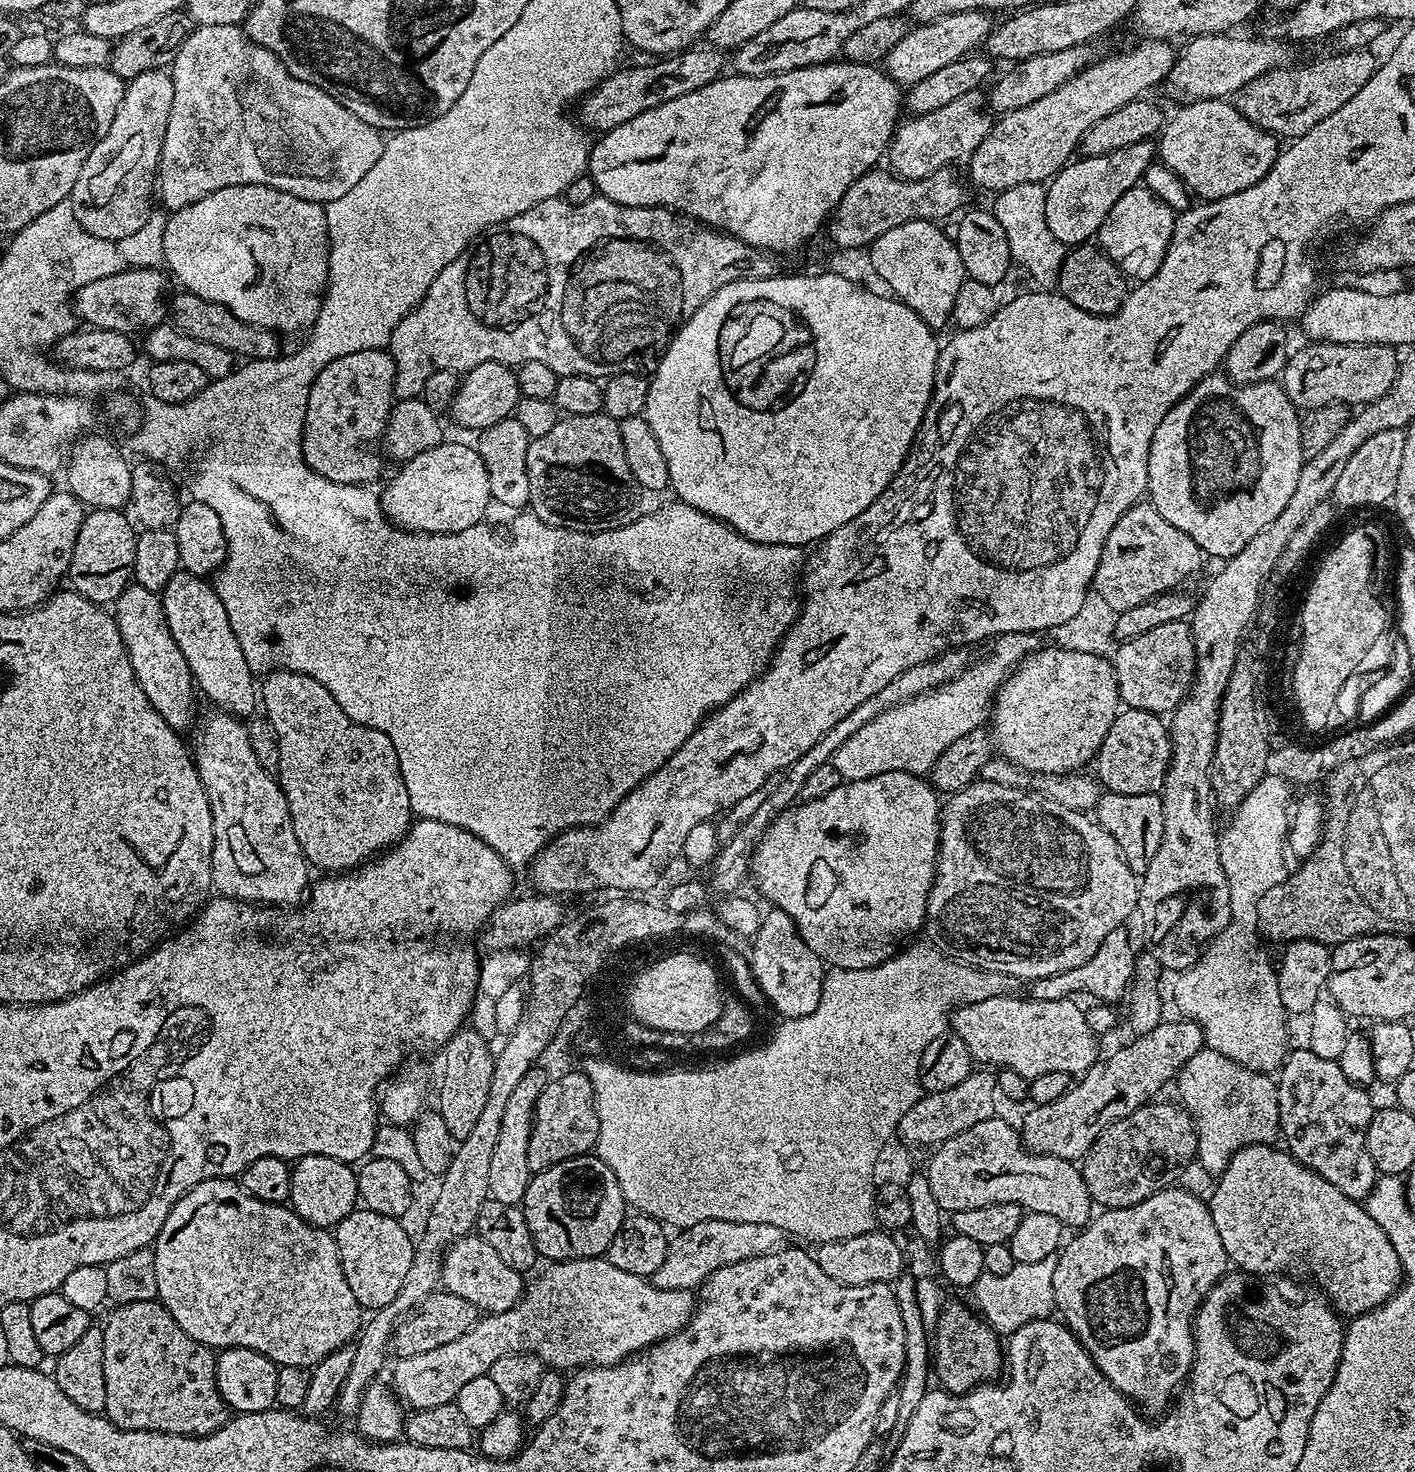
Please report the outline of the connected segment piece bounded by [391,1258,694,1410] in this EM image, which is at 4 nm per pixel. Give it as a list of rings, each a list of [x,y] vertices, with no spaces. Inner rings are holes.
[[[606,1258],[562,1260],[548,1266],[533,1284],[531,1281],[518,1303],[510,1310],[481,1315],[476,1325],[462,1334],[462,1338],[446,1342],[446,1346],[438,1346],[438,1350],[426,1350],[426,1354],[397,1359],[391,1383],[397,1397],[402,1398],[409,1409],[451,1404],[455,1401],[458,1390],[462,1390],[462,1386],[466,1386],[470,1378],[487,1376],[490,1366],[494,1366],[494,1362],[498,1362],[498,1358],[503,1356],[525,1352],[538,1357],[549,1369],[557,1370],[618,1364],[637,1352],[643,1352],[650,1345],[665,1340],[667,1336],[681,1332],[692,1319],[693,1311],[694,1296],[689,1290],[656,1288],[651,1279],[638,1274],[626,1274],[626,1270],[618,1270],[618,1266],[614,1266]]]

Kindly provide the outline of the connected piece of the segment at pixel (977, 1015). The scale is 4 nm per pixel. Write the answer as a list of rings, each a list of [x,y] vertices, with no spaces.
[[[1009,994],[1007,996],[995,996],[994,998],[986,998],[985,1000],[979,1000],[973,1004],[966,1004],[957,1007],[950,1016],[950,1028],[951,1031],[958,1037],[962,1038],[962,1042],[966,1042],[966,1046],[970,1050],[973,1061],[980,1066],[992,1066],[990,1064],[997,1064],[997,1069],[1007,1070],[1009,1072],[1017,1072],[1022,1074],[1031,1082],[1034,1078],[1038,1078],[1042,1074],[1054,1074],[1055,1072],[1070,1072],[1073,1074],[1083,1074],[1097,1063],[1098,1060],[1098,1036],[1097,1033],[1092,1031],[1090,1022],[1086,1012],[1076,1005],[1077,1001],[1072,998],[1065,998],[1063,1000],[1033,1000],[1031,998],[1025,998],[1023,1000],[1020,994]]]

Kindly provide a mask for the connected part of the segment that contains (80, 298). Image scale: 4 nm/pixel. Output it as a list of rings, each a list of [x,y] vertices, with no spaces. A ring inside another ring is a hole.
[[[128,266],[118,274],[103,276],[79,288],[74,297],[74,308],[79,319],[83,323],[85,320],[85,325],[102,330],[143,334],[148,329],[165,323],[166,305],[170,300],[167,279],[169,277],[159,267]]]

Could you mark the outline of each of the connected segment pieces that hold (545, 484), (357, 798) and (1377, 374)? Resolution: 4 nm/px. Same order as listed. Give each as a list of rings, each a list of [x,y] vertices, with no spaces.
[[[607,412],[564,416],[554,430],[529,439],[526,478],[530,478],[528,508],[539,520],[555,528],[579,532],[618,530],[646,514],[646,493],[630,474],[622,448],[620,421]]]
[[[273,670],[267,673],[263,680],[262,712],[263,715],[268,717],[270,726],[274,726],[274,734],[278,738],[278,758],[280,759],[278,779],[281,790],[286,794],[286,802],[290,810],[290,822],[294,826],[294,838],[298,838],[298,846],[304,852],[304,859],[313,869],[321,868],[321,873],[339,874],[359,868],[361,864],[397,844],[407,834],[408,829],[412,827],[414,813],[410,794],[406,794],[406,782],[402,782],[402,770],[398,762],[398,754],[394,750],[394,742],[390,742],[390,738],[386,738],[386,734],[382,734],[382,730],[374,730],[370,726],[362,726],[351,720],[346,714],[346,710],[342,710],[342,706],[338,706],[338,702],[334,702],[334,696],[320,682],[314,682],[312,676],[303,676],[297,672]]]
[[[1323,342],[1305,343],[1305,348],[1300,348],[1291,353],[1288,363],[1282,373],[1282,387],[1290,402],[1298,410],[1307,410],[1326,406],[1327,404],[1342,404],[1345,406],[1363,406],[1372,404],[1382,398],[1392,389],[1398,371],[1397,349],[1390,344],[1326,344]]]

